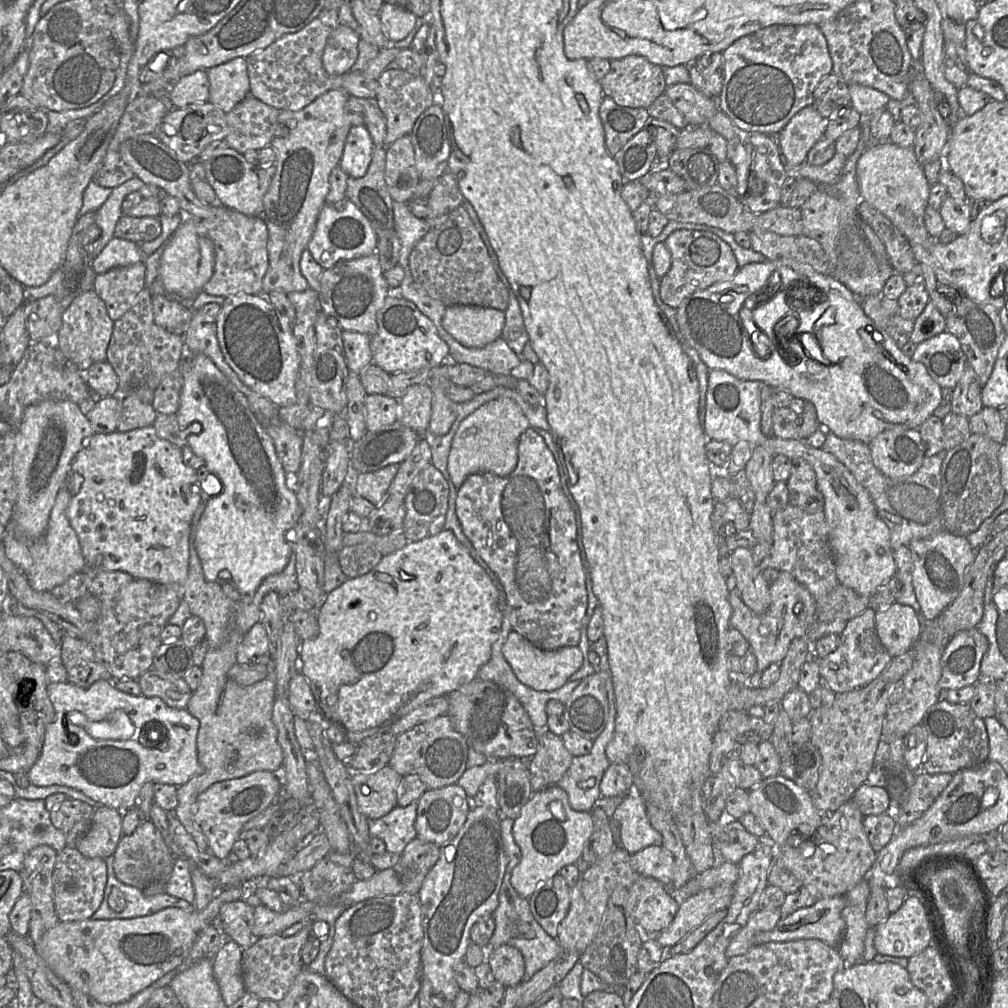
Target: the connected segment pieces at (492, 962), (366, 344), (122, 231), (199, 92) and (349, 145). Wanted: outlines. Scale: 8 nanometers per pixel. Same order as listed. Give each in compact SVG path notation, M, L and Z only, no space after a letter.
M504 944L494 949L487 949L486 961L495 980L505 987L517 986L524 980L524 958L515 947Z
M342 331L344 356L349 372L359 375L372 363L371 337L355 331Z
M122 215L114 230L115 238L141 244L157 238L161 233L159 217L131 217Z
M197 70L177 80L169 90L168 98L174 108L209 101L209 79L206 70Z
M352 125L345 140L339 166L348 176L360 178L368 170L374 144L365 125Z

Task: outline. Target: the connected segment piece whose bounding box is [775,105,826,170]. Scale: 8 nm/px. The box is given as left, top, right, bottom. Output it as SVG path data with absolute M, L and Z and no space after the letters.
M810 105L796 113L775 136L787 169L795 169L805 163L808 152L823 137L825 122Z

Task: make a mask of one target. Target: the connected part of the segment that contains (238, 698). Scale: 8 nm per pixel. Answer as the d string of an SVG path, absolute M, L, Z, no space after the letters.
M231 630L228 637L218 648L209 648L204 658L202 677L197 689L187 704L187 711L200 722L197 735L198 762L202 768L199 775L192 777L187 783L177 786L178 805L173 810L185 830L191 835L202 852L210 852L206 836L194 820L194 809L197 797L217 782L244 777L255 771L281 773L283 751L277 740L277 729L272 721L273 704L276 698L275 673L254 684L242 686L232 680L229 670L237 664L237 649L244 634Z

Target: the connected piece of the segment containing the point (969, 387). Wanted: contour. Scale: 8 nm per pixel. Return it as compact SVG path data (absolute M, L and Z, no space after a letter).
M966 364L964 373L953 389L951 412L970 419L983 407L981 399L982 386L972 367Z

